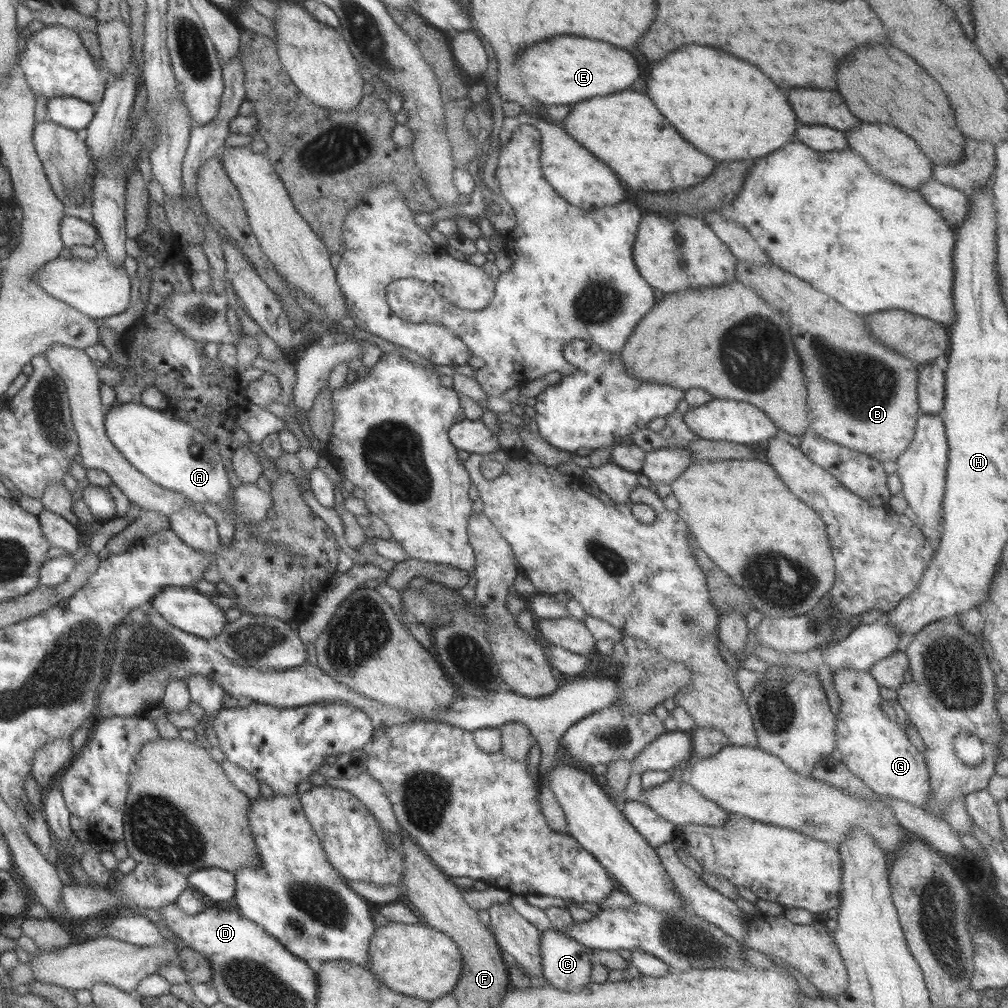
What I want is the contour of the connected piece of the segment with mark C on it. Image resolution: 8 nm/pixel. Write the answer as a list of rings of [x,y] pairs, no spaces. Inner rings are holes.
[[[554,929],[540,938],[543,976],[551,986],[566,992],[578,992],[590,984],[592,956],[588,947]]]

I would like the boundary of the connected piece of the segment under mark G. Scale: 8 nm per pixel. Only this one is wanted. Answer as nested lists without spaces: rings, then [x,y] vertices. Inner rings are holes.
[[[852,670],[836,671],[833,674],[833,683],[841,698],[841,711],[836,719],[836,755],[845,764],[852,774],[861,778],[878,796],[886,795],[899,801],[906,801],[924,808],[929,801],[930,773],[922,751],[908,739],[906,731],[892,722],[882,712],[880,685],[870,672],[858,672]]]

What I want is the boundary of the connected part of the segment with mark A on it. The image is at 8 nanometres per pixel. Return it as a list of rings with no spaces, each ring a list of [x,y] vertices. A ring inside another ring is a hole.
[[[134,402],[117,403],[105,412],[105,416],[106,435],[112,445],[140,474],[168,490],[186,495],[193,504],[216,504],[238,532],[249,531],[251,540],[258,540],[262,546],[272,546],[270,539],[262,536],[258,539],[256,523],[239,518],[233,510],[231,494],[234,488],[229,483],[219,449],[206,436],[190,424],[174,420],[169,410],[154,410]]]

